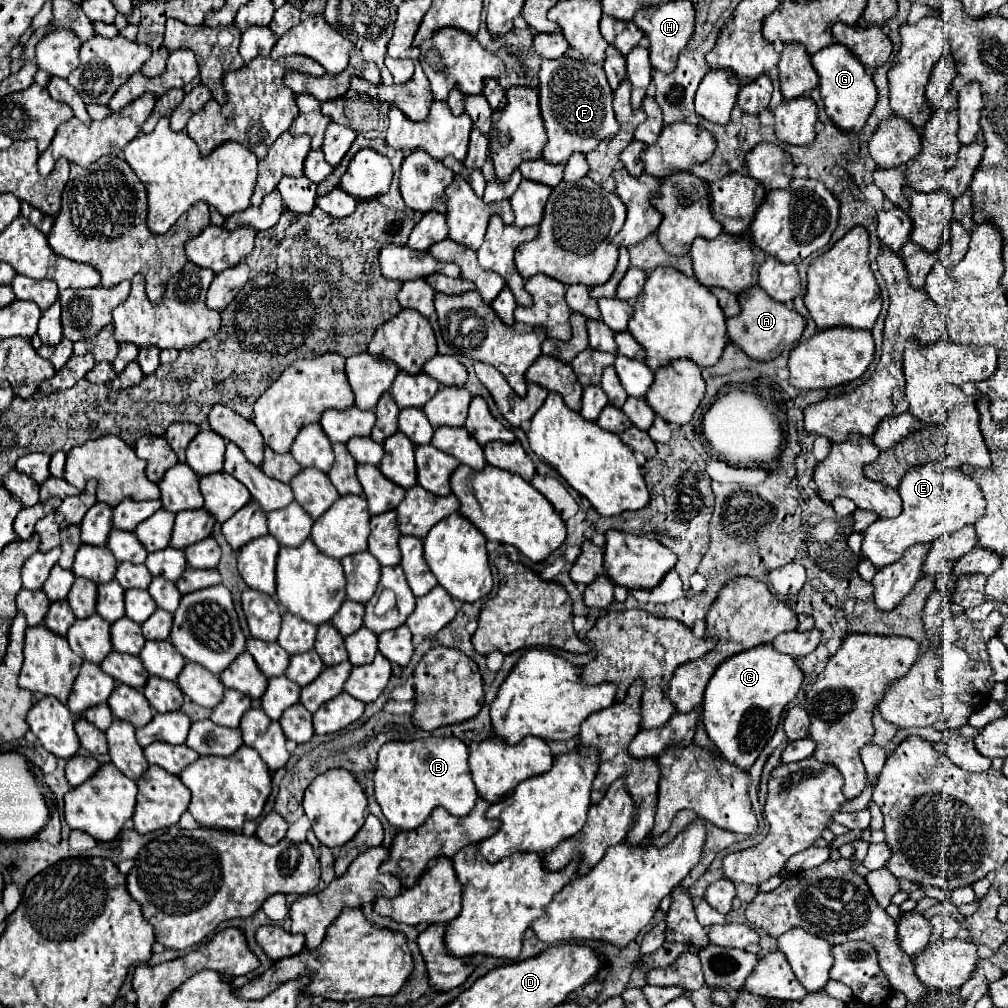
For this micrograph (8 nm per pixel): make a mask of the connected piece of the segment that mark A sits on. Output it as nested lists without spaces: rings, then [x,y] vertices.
[[[757,285],[739,293],[737,301],[741,305],[741,313],[727,321],[727,333],[729,333],[729,339],[735,345],[739,345],[751,359],[759,359],[759,361],[775,359],[787,345],[793,345],[799,341],[807,325],[807,321],[795,309],[771,299]]]

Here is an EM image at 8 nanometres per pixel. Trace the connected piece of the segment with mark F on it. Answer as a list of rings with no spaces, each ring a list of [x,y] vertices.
[[[559,57],[551,61],[545,59],[541,63],[539,81],[539,107],[549,141],[543,149],[543,159],[523,161],[519,165],[519,171],[523,179],[555,187],[563,179],[563,165],[567,163],[571,153],[593,151],[605,137],[619,131],[619,123],[613,115],[613,91],[605,79],[603,67],[571,57]]]

